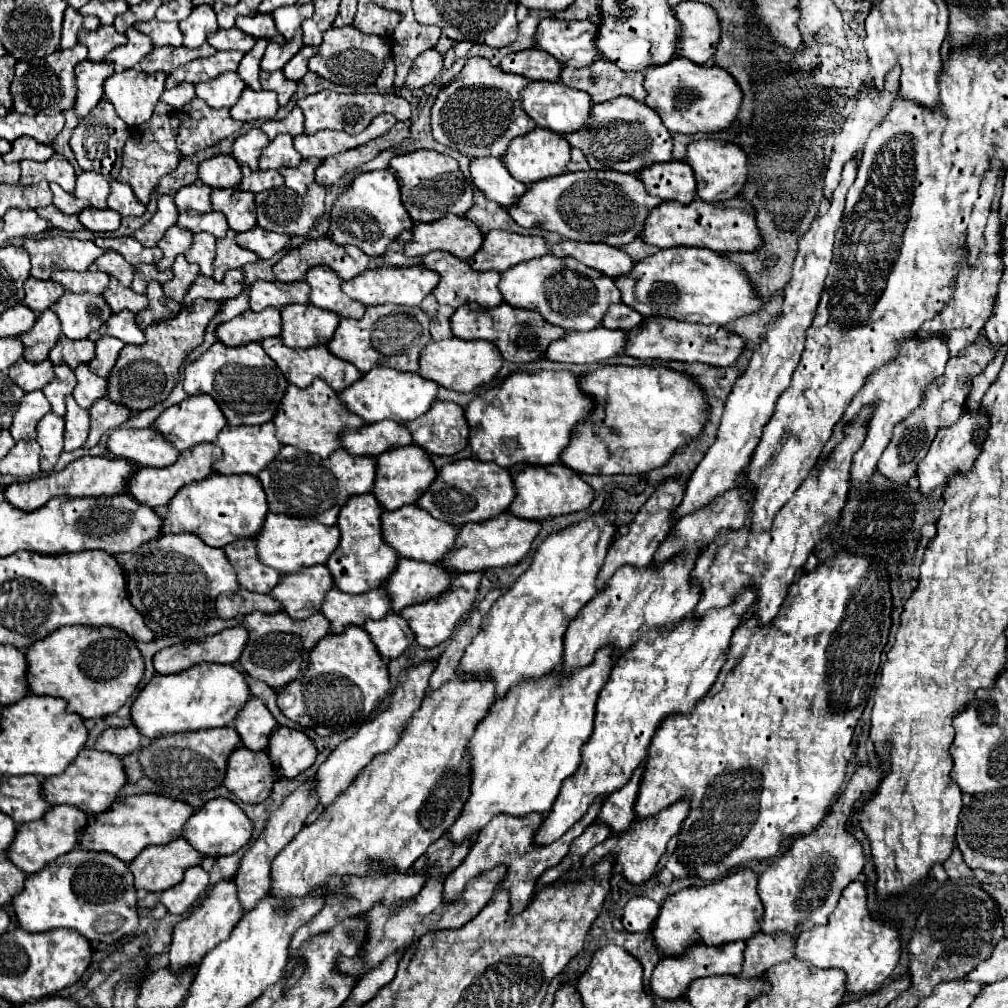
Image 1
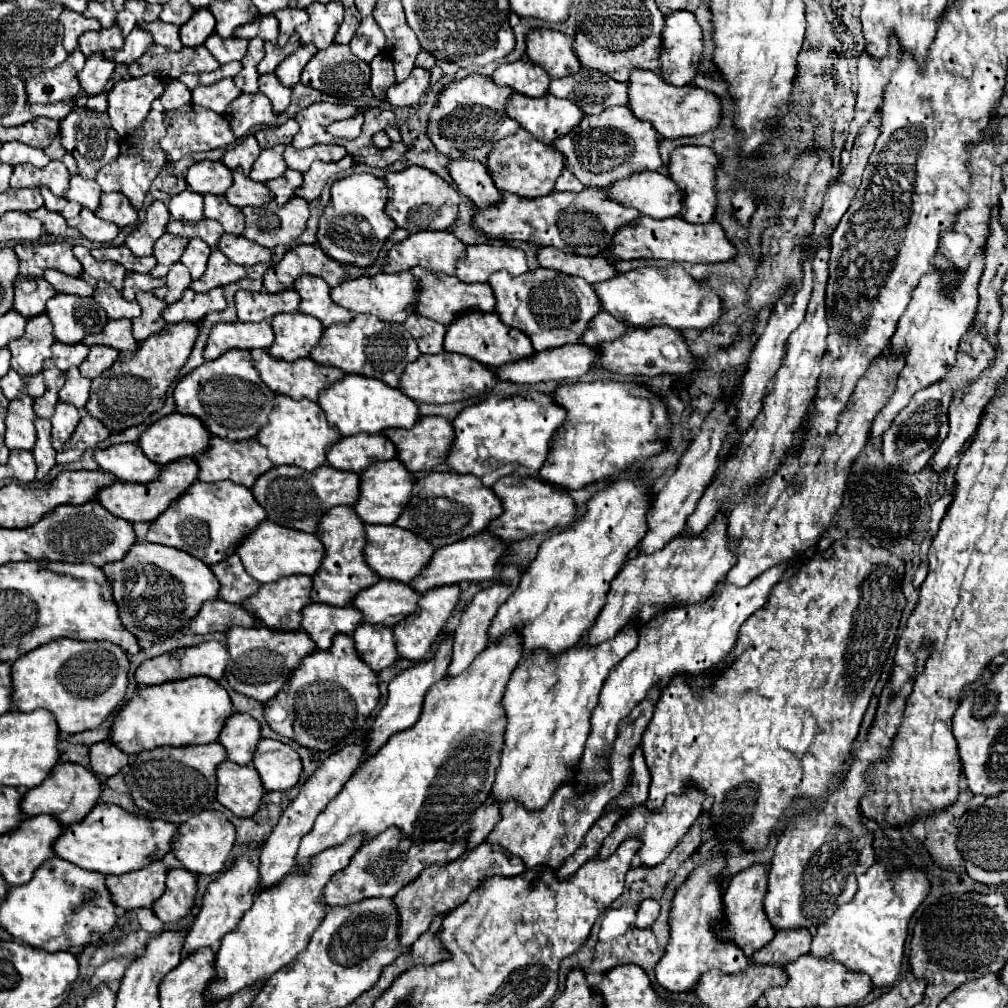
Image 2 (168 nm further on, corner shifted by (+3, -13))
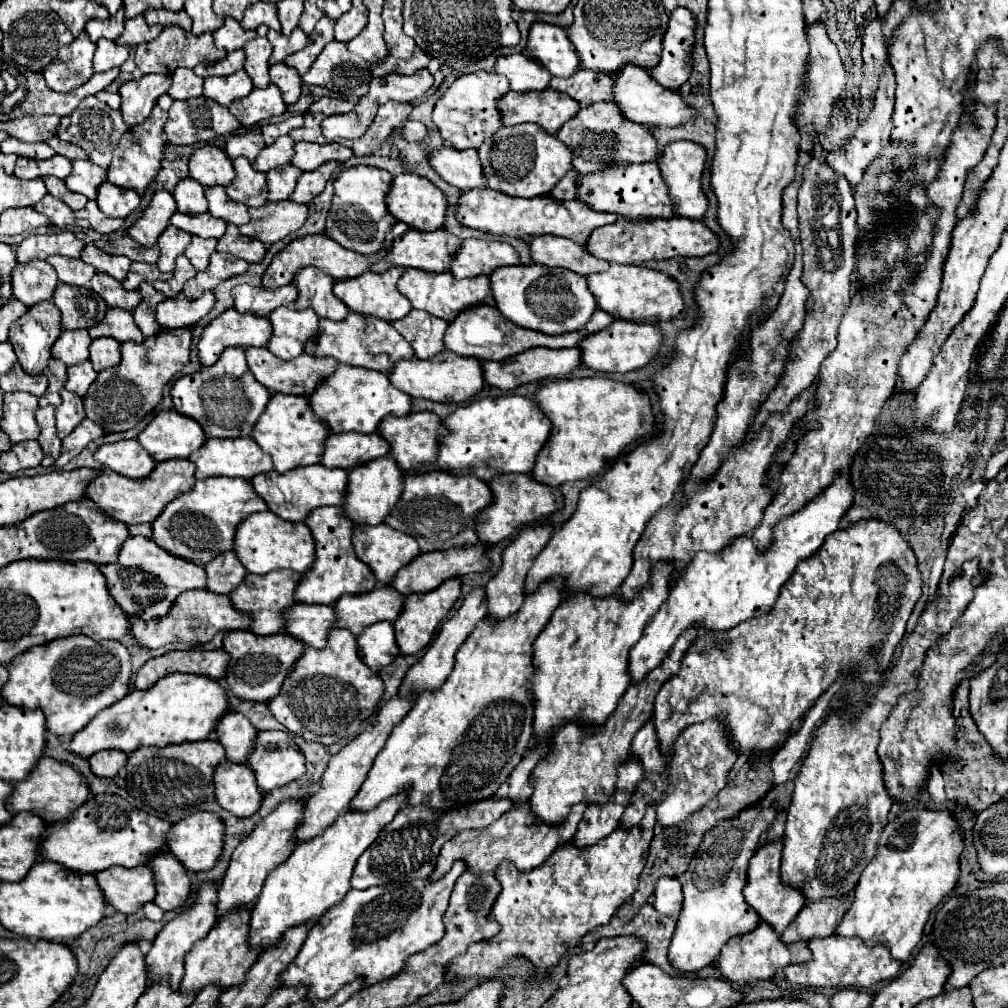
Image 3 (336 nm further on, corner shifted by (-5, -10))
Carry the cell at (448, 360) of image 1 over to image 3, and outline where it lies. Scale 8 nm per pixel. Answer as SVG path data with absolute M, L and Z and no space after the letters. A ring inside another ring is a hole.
M443 350L441 354L427 358L427 360L401 360L401 364L395 364L393 372L389 374L389 380L403 392L407 392L411 398L425 398L433 402L465 402L467 398L475 396L483 388L483 372L481 362L469 360L465 356L457 356L455 352Z

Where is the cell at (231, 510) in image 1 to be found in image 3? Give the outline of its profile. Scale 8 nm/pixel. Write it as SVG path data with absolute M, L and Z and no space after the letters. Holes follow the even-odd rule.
M215 476L197 480L195 486L177 496L165 510L151 522L153 542L165 552L177 558L185 558L197 566L209 564L225 550L233 550L233 536L237 524L253 512L265 512L265 502L253 492L253 486L245 478Z

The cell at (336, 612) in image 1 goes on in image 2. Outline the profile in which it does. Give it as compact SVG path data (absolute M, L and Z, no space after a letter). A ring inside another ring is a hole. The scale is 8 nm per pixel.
M309 603L303 611L301 627L311 635L317 649L329 649L337 633L353 635L363 623L363 613L355 607L329 607L323 603Z

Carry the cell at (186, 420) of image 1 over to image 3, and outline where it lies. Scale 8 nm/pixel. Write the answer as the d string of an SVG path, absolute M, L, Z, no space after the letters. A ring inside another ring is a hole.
M159 410L147 428L137 436L137 442L149 452L155 462L171 458L189 458L205 444L203 428L177 410Z

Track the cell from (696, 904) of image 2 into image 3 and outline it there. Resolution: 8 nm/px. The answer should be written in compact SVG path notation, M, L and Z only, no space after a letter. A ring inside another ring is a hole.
M751 804L737 816L719 822L715 828L703 834L703 842L697 848L689 870L679 876L685 900L669 944L669 960L677 970L695 972L703 966L709 966L729 938L757 928L757 912L745 902L743 888L747 884L749 860L759 848L761 838L773 824L775 816L775 806L759 808L757 804Z

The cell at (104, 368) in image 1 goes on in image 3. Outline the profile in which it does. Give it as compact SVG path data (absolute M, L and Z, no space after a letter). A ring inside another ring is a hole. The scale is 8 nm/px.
M109 338L93 340L91 346L89 346L89 360L91 360L91 364L93 364L93 368L97 372L117 366L119 360L121 360L119 342L117 340L109 340Z

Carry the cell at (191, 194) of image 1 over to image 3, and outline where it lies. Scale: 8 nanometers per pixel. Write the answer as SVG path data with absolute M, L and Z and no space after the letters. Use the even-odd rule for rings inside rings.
M193 178L181 180L181 182L173 188L173 196L175 196L175 200L177 200L179 212L183 212L183 214L207 212L205 188L203 188L201 184L197 184L197 180L193 180Z

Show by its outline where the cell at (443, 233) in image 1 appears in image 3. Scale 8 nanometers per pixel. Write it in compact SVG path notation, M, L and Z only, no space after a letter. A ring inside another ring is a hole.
M407 230L393 242L389 254L379 266L403 266L419 268L425 272L449 272L449 264L461 246L461 238L445 232Z

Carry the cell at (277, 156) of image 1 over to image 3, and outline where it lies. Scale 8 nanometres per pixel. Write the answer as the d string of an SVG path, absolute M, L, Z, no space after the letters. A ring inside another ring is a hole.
M281 136L271 146L263 148L263 152L253 162L253 168L259 172L269 172L273 168L281 168L281 166L289 164L289 160L293 156L293 148L295 148L295 140L291 136Z

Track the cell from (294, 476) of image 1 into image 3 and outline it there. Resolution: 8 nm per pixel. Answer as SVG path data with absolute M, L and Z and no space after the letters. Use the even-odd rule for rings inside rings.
M313 464L305 468L295 468L293 472L285 474L269 470L257 474L251 484L255 492L265 500L269 512L289 522L303 522L307 514L317 506L341 506L347 488L347 472L339 468L325 468L323 464Z

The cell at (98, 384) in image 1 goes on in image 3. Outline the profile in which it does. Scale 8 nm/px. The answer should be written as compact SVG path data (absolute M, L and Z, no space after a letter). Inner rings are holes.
M89 360L81 362L81 364L75 364L75 366L69 366L67 374L69 374L69 378L65 382L65 388L71 390L71 392L75 392L75 394L79 394L79 396L85 396L87 388L97 378L97 372L93 370L93 366L91 366Z

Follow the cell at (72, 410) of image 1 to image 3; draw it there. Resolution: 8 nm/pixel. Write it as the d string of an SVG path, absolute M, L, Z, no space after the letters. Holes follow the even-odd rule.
M63 388L61 398L63 402L61 406L55 408L55 416L57 416L57 436L65 438L85 418L85 412L83 412L83 400L77 394Z

